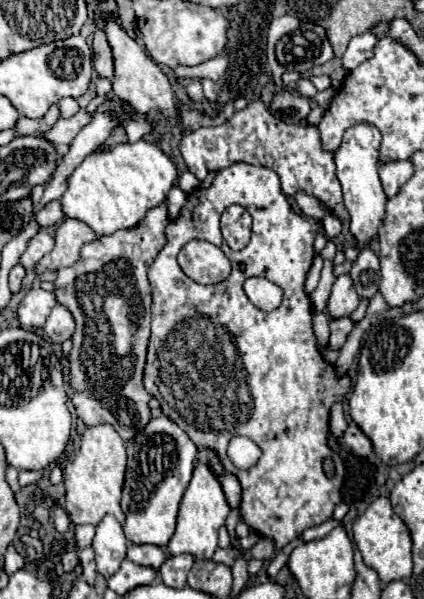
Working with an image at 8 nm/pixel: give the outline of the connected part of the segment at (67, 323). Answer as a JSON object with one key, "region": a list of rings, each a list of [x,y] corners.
{"region":[[[56,305],[44,325],[44,331],[52,343],[64,343],[72,337],[76,323],[72,321],[72,313],[64,309],[64,305]]]}

